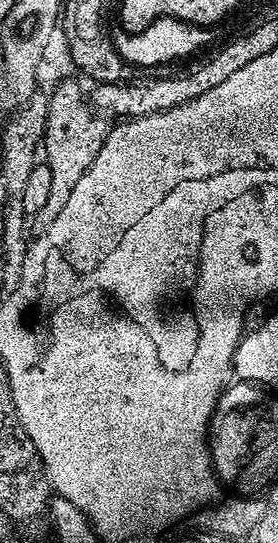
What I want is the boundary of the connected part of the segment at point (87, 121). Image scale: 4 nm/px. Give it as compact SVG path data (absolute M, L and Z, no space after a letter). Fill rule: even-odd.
M73 81L58 82L61 84L54 89L53 96L49 95L47 99L43 162L51 169L51 194L47 196L43 209L39 209L39 213L32 216L32 226L37 226L38 232L46 231L51 221L59 217L63 205L67 205L68 199L71 198L75 185L79 185L79 177L83 177L91 161L99 157L99 149L103 149L103 141L107 141L111 130L111 123L108 123L110 120L104 114L96 115L92 111L94 108L87 95L81 92L80 85L69 82Z

